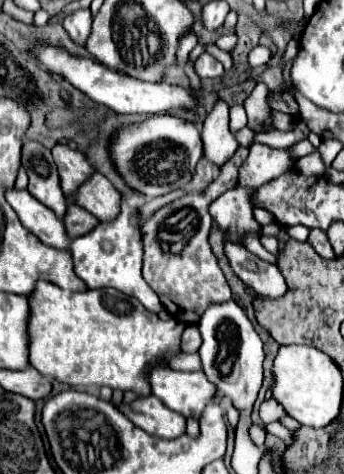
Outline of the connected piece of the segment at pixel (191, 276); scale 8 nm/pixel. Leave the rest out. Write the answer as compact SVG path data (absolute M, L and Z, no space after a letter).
M240 147L234 157L224 165L224 175L212 187L208 187L208 195L186 193L180 199L164 205L154 215L150 215L142 223L142 245L144 245L144 279L156 291L166 311L180 319L186 325L198 323L204 307L212 301L230 299L230 287L218 261L208 243L208 233L212 227L212 219L208 215L208 205L220 197L224 191L232 189L238 181L238 167L248 157L248 149Z

